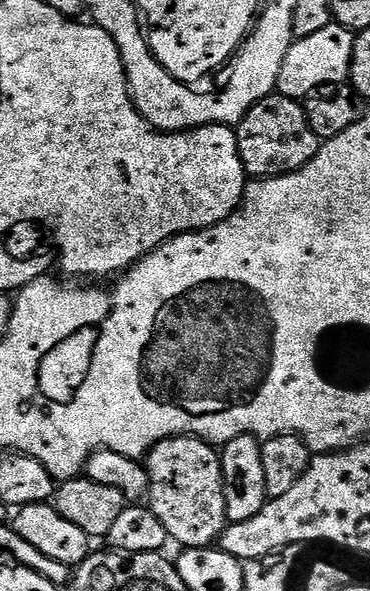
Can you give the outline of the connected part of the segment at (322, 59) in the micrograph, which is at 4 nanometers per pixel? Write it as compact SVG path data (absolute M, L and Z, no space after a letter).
M335 22L311 34L311 38L294 40L287 50L287 58L283 58L283 67L279 69L276 91L292 100L304 101L318 90L344 85L349 80L354 39L354 33L350 29Z

